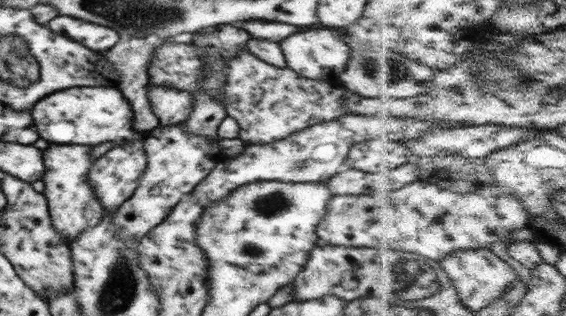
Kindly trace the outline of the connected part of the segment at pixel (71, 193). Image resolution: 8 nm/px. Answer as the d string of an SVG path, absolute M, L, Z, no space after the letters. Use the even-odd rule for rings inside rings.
M52 144L48 150L44 150L44 166L46 172L41 180L46 184L43 195L48 201L48 210L52 226L70 243L79 237L87 228L92 228L101 221L104 209L98 201L98 196L94 194L94 189L88 186L86 174L88 168L92 166L90 156L90 146L78 146L78 144Z

